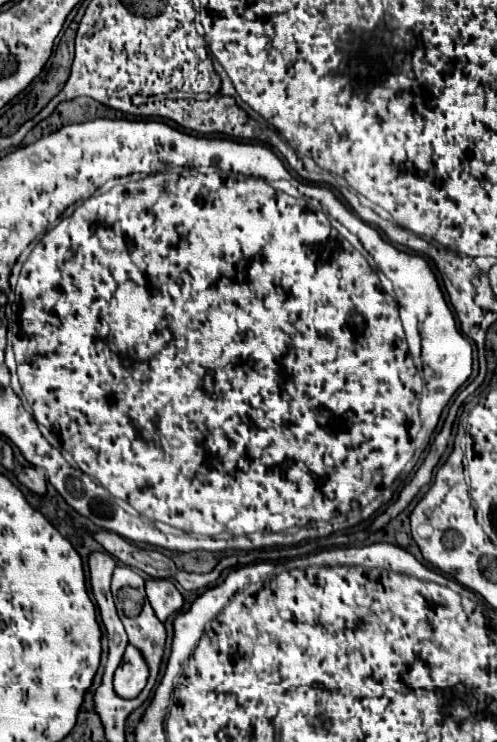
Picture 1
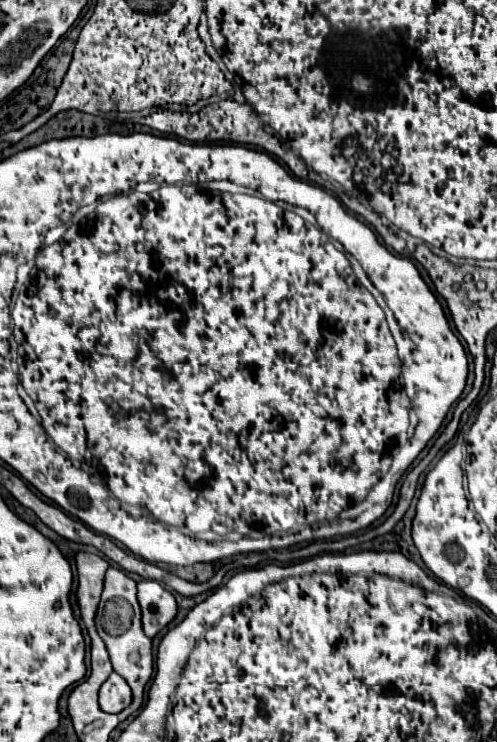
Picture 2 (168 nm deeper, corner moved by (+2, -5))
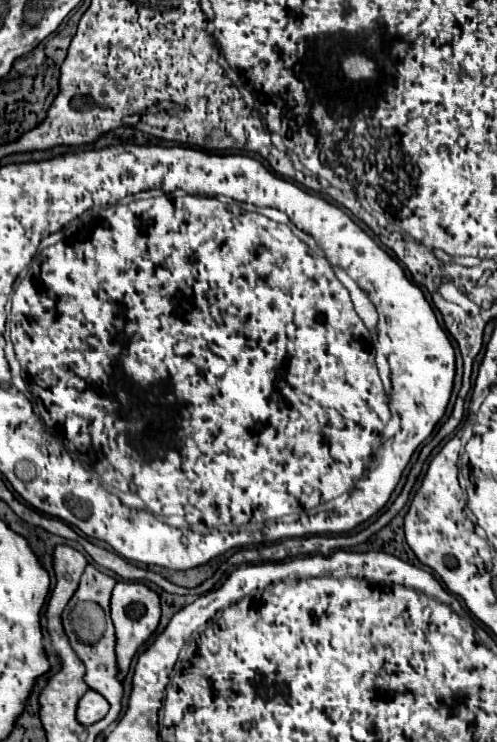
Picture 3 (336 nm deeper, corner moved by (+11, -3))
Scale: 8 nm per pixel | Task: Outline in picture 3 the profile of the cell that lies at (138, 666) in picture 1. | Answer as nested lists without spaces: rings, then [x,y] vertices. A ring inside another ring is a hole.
[[[90,689],[78,703],[78,719],[84,725],[92,725],[100,721],[108,713],[108,709],[110,709],[110,703],[106,701],[106,697]]]

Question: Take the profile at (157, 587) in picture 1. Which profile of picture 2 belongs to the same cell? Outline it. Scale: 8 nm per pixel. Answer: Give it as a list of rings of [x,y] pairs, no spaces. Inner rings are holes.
[[[139,581],[137,583],[137,601],[141,605],[141,623],[147,637],[155,637],[177,613],[177,603],[171,591],[167,591],[157,581]]]

